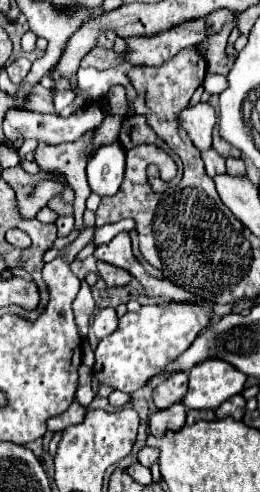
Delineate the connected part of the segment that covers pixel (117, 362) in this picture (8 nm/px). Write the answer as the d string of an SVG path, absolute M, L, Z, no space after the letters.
M154 304L142 306L138 312L126 312L120 318L118 328L100 340L96 348L94 374L98 382L108 384L122 392L136 392L146 386L148 380L158 374L174 356L180 356L190 344L192 338L206 328L210 322L210 306L202 304Z

